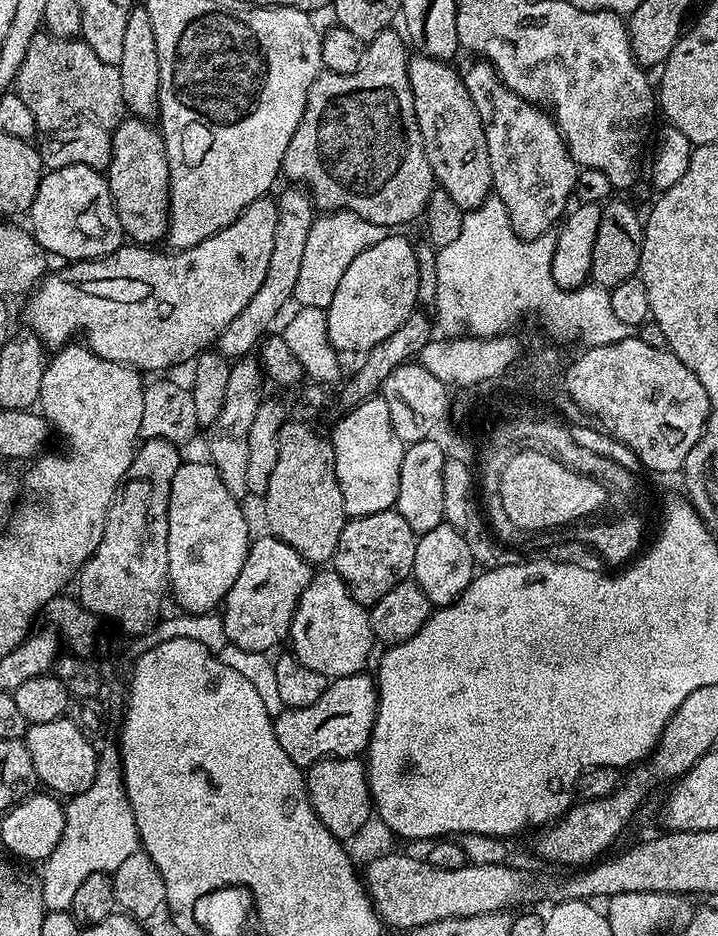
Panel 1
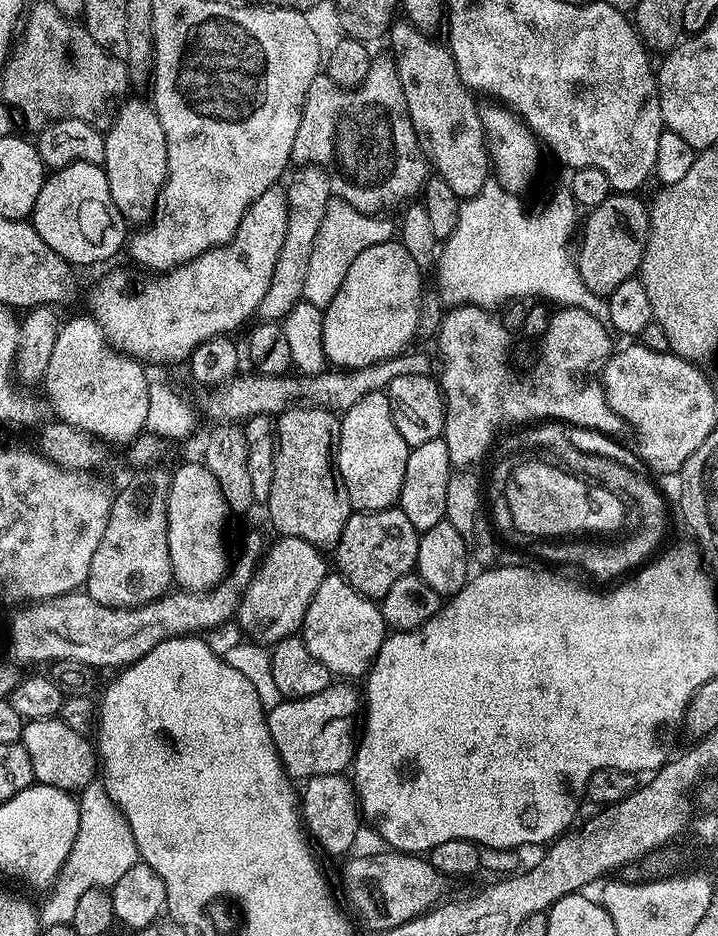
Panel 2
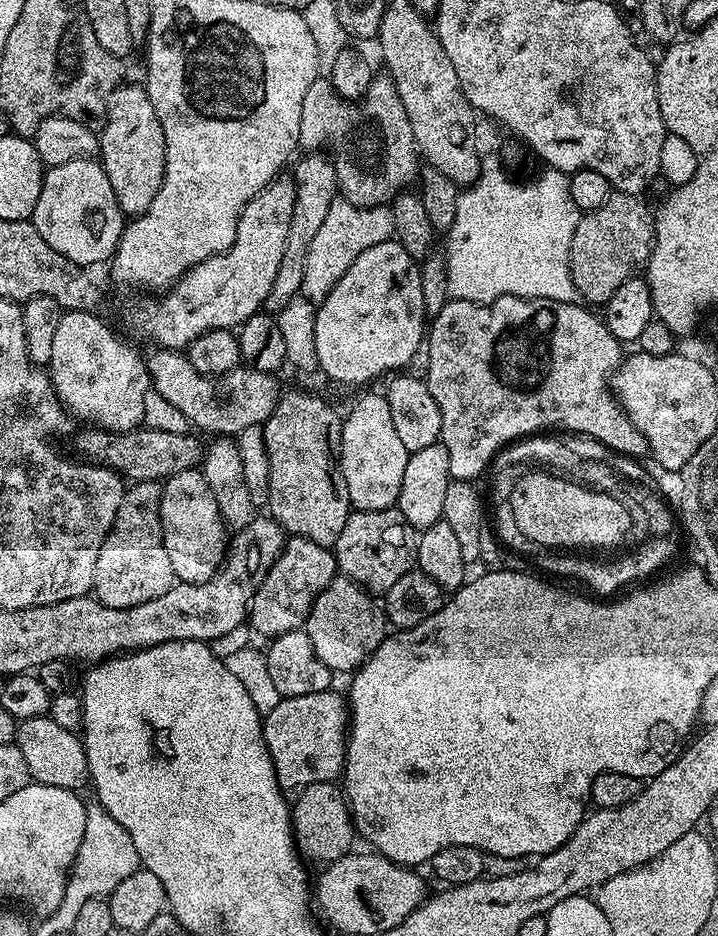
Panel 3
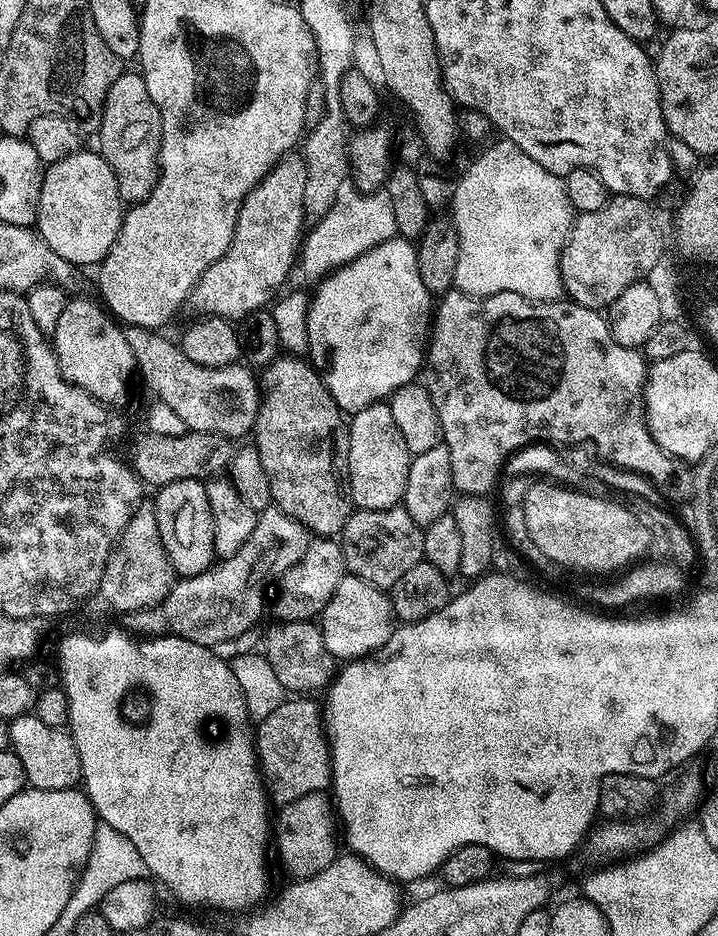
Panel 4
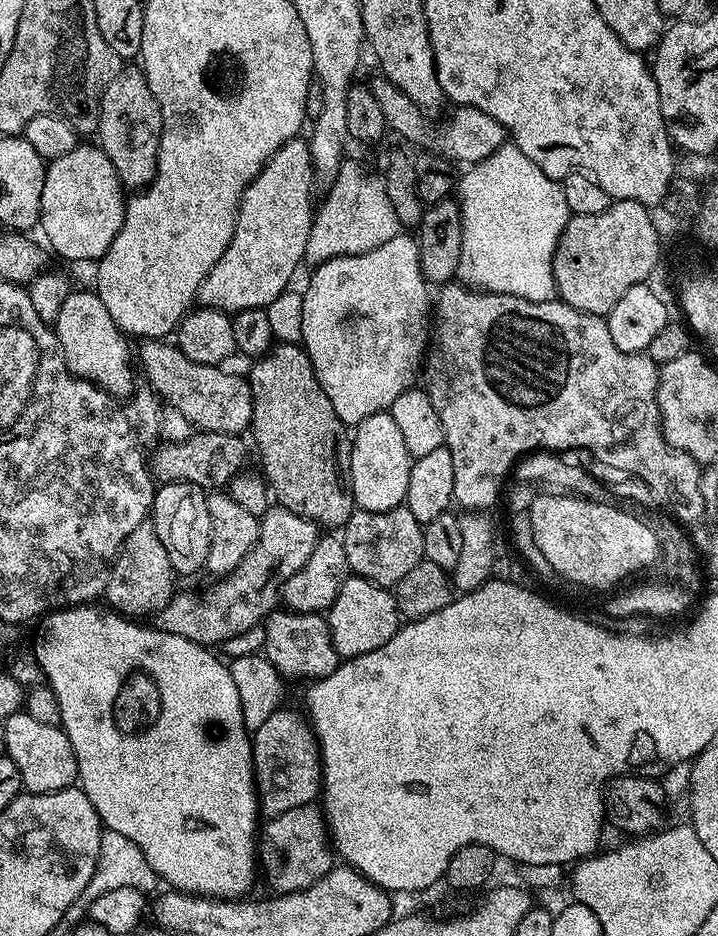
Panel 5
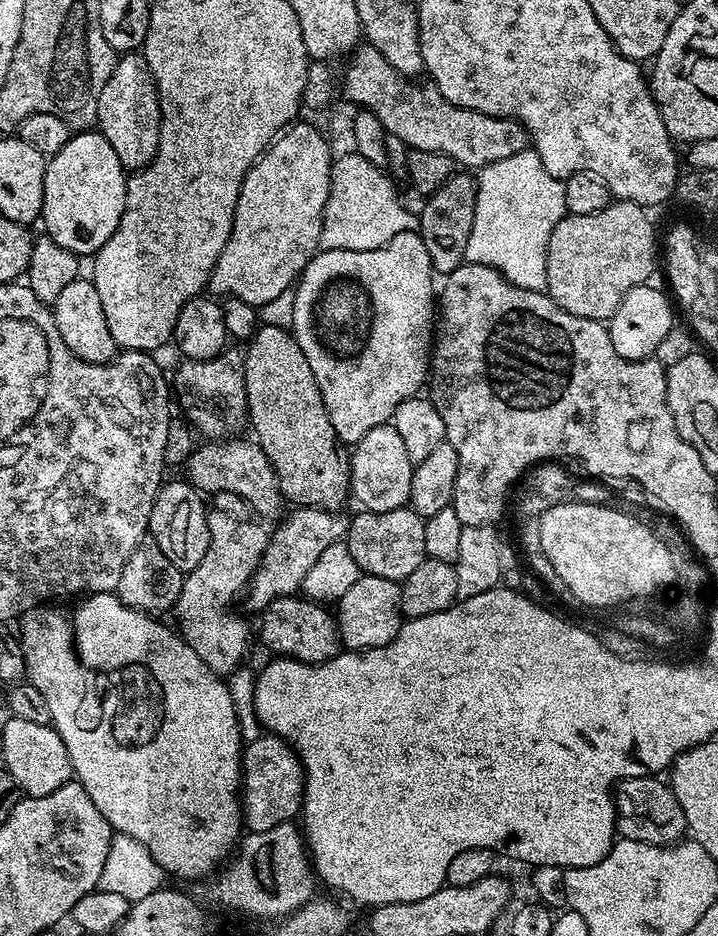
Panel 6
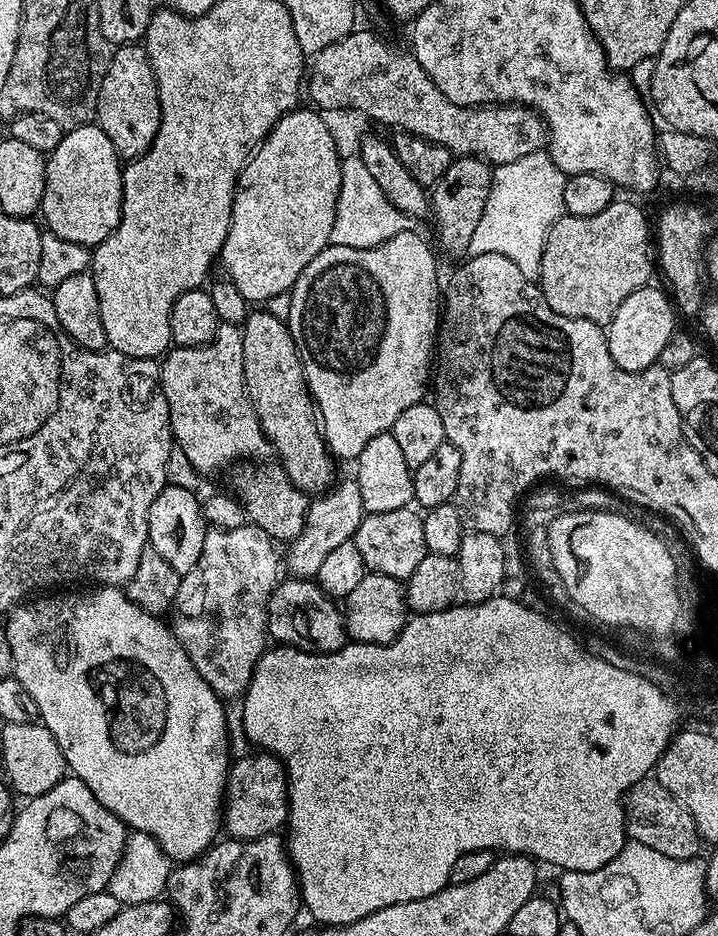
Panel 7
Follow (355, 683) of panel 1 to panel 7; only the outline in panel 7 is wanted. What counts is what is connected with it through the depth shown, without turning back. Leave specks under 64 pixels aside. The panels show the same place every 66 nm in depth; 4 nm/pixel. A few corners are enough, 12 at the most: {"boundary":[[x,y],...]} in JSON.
{"boundary":[[263,750],[235,757],[222,828],[233,840],[288,822],[288,769]]}

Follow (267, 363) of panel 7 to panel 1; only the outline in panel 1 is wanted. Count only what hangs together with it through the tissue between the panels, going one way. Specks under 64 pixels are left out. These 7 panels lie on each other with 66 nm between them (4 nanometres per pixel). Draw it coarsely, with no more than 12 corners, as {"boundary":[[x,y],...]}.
{"boundary":[[280,431],[262,497],[267,531],[313,566],[346,513],[331,439]]}

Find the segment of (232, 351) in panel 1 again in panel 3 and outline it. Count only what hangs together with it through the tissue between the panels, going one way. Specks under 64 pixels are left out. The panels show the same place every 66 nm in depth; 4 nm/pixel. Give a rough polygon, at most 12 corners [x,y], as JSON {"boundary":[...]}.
{"boundary":[[327,155],[295,161],[290,234],[264,308],[300,295],[306,253],[330,202],[336,166]]}

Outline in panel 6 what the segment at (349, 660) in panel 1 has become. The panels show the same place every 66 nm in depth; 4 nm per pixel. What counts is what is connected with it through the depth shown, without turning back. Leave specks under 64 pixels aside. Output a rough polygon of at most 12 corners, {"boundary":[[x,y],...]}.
{"boundary":[[361,574],[335,605],[345,649],[386,646],[402,623],[400,584]]}

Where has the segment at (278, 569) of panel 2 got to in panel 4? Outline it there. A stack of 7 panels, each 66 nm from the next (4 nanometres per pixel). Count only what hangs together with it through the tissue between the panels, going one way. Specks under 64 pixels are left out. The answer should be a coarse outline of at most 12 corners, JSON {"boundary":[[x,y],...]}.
{"boundary":[[309,539],[279,577],[277,621],[315,621],[345,574],[339,539]]}

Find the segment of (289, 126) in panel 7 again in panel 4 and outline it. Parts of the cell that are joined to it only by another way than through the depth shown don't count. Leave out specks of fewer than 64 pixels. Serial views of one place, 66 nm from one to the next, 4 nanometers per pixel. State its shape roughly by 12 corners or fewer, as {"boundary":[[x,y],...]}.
{"boundary":[[303,155],[240,203],[226,254],[192,287],[201,317],[239,322],[294,272]]}

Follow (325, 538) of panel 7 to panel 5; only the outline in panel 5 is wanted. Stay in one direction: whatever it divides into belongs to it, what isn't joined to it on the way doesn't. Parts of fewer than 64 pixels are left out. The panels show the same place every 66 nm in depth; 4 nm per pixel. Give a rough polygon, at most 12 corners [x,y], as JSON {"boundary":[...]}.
{"boundary":[[279,506],[205,596],[177,591],[154,624],[205,646],[277,607],[318,526]]}

